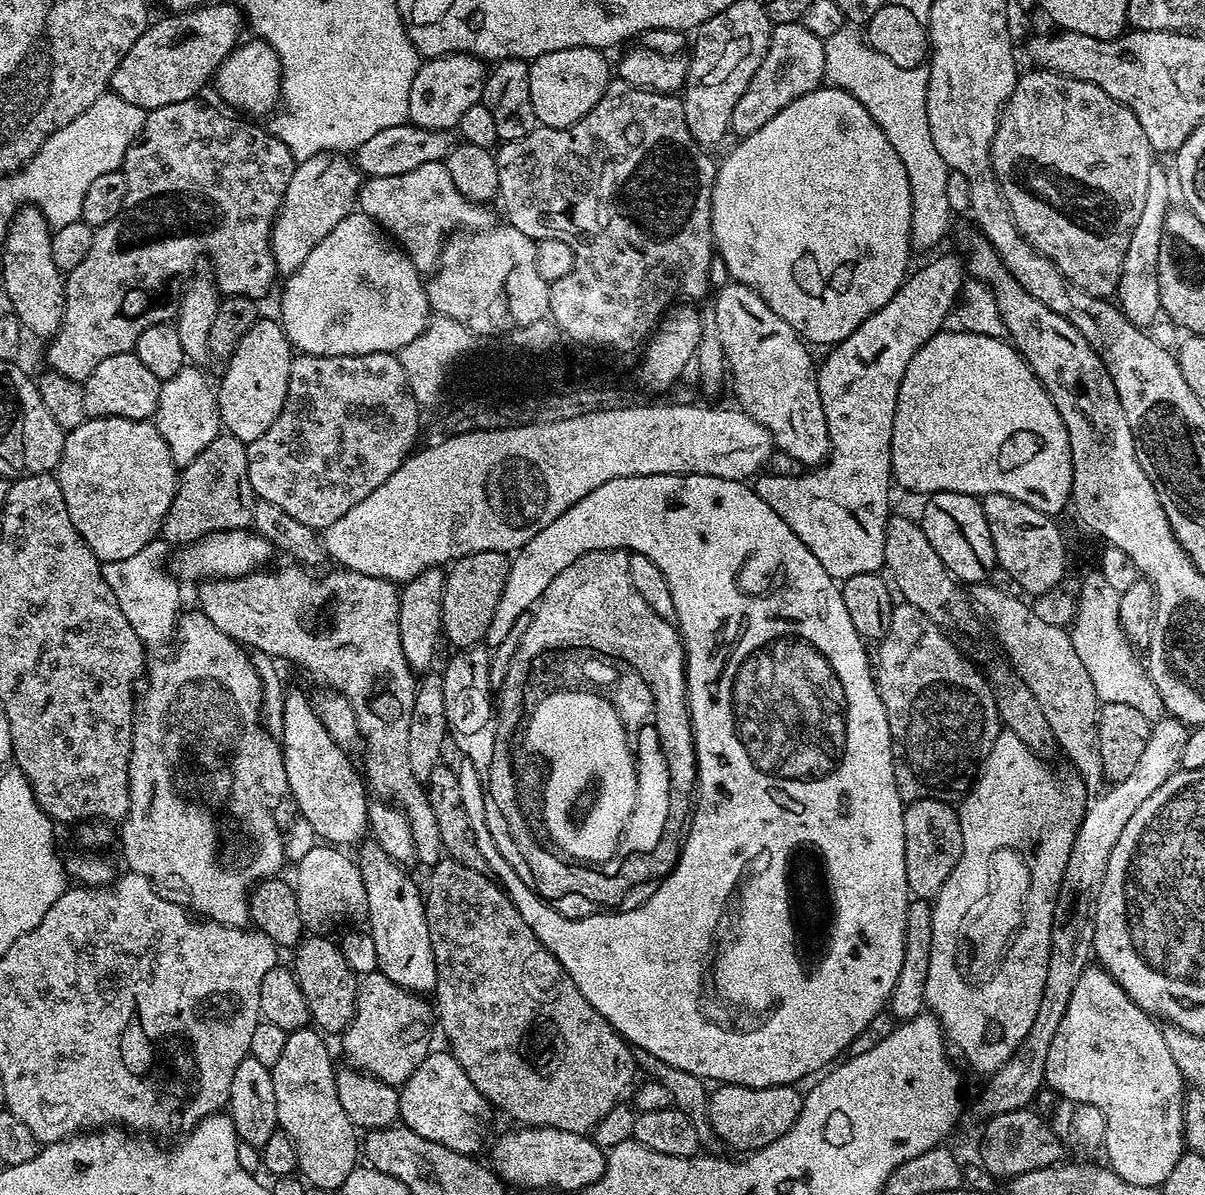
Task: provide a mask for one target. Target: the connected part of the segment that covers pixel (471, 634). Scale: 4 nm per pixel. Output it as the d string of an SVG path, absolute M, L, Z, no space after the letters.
M475 552L451 561L444 577L440 627L446 640L456 647L454 649L465 650L483 641L484 635L490 630L490 621L494 619L494 610L498 610L498 598L502 598L502 590L506 590L509 563L509 557L502 552Z

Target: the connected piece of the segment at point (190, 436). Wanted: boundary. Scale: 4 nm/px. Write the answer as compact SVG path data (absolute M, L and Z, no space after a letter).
M186 366L174 374L174 378L163 381L160 385L160 397L156 407L154 423L158 434L166 442L170 450L170 458L174 458L177 466L194 462L214 438L221 435L220 401L217 393L208 385L208 380L203 376L201 369L196 366Z

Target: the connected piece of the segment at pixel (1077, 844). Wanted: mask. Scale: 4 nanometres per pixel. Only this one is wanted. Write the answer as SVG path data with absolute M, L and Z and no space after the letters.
M1165 715L1157 719L1153 725L1146 749L1138 758L1130 777L1115 781L1109 792L1101 791L1097 800L1087 801L1084 817L1080 823L1078 834L1074 838L1074 850L1070 850L1070 862L1066 862L1066 870L1062 874L1060 889L1056 895L1056 905L1052 915L1052 949L1050 962L1046 970L1046 986L1042 990L1042 1002L1038 1014L1034 1018L1034 1026L1030 1026L1030 1034L1018 1046L1007 1062L987 1077L988 1086L976 1108L984 1118L1000 1115L1003 1112L1027 1109L1031 1100L1045 1087L1044 1067L1046 1066L1046 1050L1050 1050L1050 1042L1054 1042L1054 1034L1058 1030L1058 1022L1066 1014L1066 1006L1070 1002L1070 994L1074 986L1078 986L1078 978L1082 978L1084 969L1089 967L1093 959L1092 943L1094 942L1094 926L1096 925L1096 895L1102 890L1102 878L1106 878L1106 862L1110 862L1110 850L1114 850L1114 842L1122 834L1126 822L1134 815L1134 810L1154 794L1180 768L1182 749L1186 746L1189 729L1174 716Z

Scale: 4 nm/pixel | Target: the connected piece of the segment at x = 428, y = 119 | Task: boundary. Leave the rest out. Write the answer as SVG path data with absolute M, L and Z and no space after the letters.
M450 52L425 59L418 74L414 74L414 86L410 86L408 120L419 128L439 132L455 129L463 112L483 101L485 75L485 61L477 56L467 56L464 52Z

